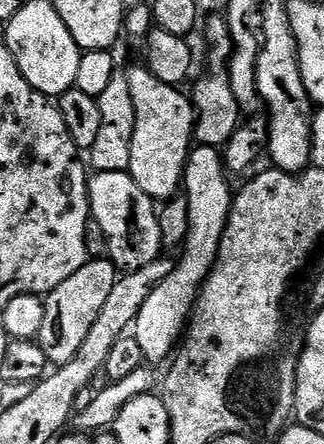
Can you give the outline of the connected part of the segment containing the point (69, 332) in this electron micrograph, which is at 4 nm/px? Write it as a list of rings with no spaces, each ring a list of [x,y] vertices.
[[[88,259],[77,274],[69,274],[61,286],[46,293],[45,322],[41,322],[41,330],[37,343],[52,365],[68,364],[77,358],[85,338],[89,338],[89,330],[93,330],[93,322],[97,322],[97,314],[101,314],[101,306],[105,306],[106,299],[113,291],[117,279],[117,269],[110,259]]]

